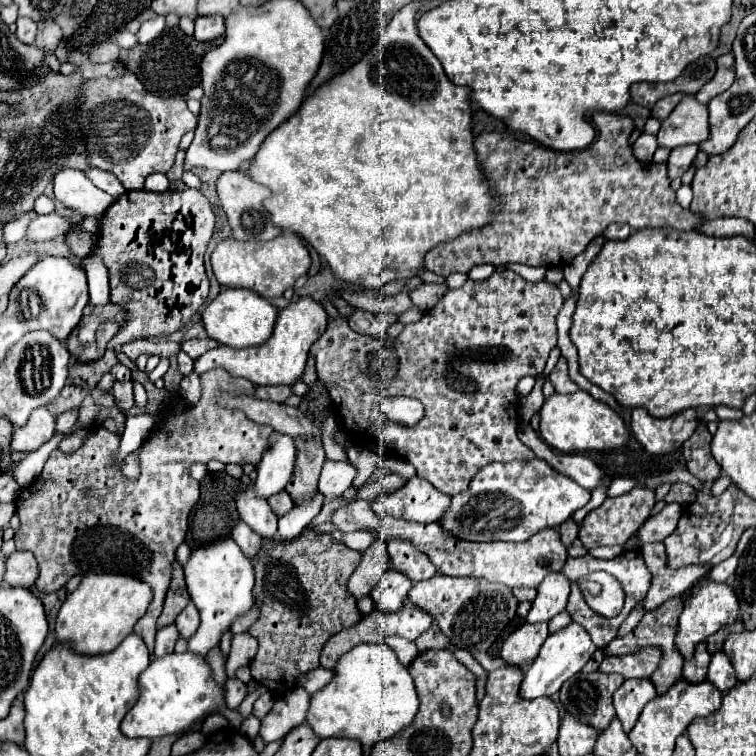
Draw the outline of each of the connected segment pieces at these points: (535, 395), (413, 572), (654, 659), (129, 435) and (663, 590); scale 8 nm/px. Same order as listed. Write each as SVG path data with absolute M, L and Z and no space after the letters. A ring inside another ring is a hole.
M540 374L538 378L536 378L536 386L534 386L534 390L532 390L532 394L528 396L528 398L521 399L521 409L520 409L520 422L530 422L530 418L532 418L532 414L536 414L538 412L538 408L542 406L542 402L544 402L544 396L542 396L542 382L544 382L544 374Z
M394 538L390 540L388 550L390 550L390 568L402 570L404 574L410 576L412 582L420 582L436 574L436 568L430 562L430 558L418 548L414 548L410 540Z
M646 648L634 656L608 656L600 664L602 672L616 672L624 678L650 678L658 664L658 648Z
M138 414L138 416L128 416L126 420L126 430L120 438L120 450L116 452L118 454L118 460L120 458L126 458L130 452L134 452L144 440L148 440L148 436L152 434L154 430L154 418L150 418L148 414Z
M662 542L644 544L642 556L652 574L652 584L644 598L646 612L652 610L656 604L666 602L666 598L684 594L696 580L700 580L702 576L706 576L710 572L710 566L700 566L700 564L692 564L692 566L684 566L684 568L676 568L676 570L670 568L666 562L666 552L664 552Z

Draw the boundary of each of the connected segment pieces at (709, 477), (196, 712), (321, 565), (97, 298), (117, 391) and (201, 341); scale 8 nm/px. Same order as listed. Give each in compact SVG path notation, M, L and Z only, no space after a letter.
M702 424L698 430L682 444L682 452L686 458L688 470L702 482L714 482L720 476L720 466L710 454L710 440L712 434Z
M174 652L164 658L154 658L140 674L140 698L124 716L120 730L128 738L160 738L186 732L212 712L226 714L224 688L212 680L212 672L204 656L192 652Z
M306 528L298 538L286 542L270 538L262 540L260 552L250 560L256 576L254 604L260 608L258 620L248 628L248 634L258 640L258 652L250 662L250 670L254 680L266 686L274 696L282 696L296 688L300 674L306 674L320 666L318 658L326 640L340 630L354 626L354 622L362 618L360 610L356 608L356 598L346 588L348 578L358 568L360 560L360 552L354 552L348 546L336 542L330 534L320 534L312 528Z
M92 250L86 260L84 260L86 276L88 276L88 286L90 286L90 304L92 306L102 306L104 302L110 300L110 284L108 284L108 268L104 266L102 258Z
M132 380L126 382L114 382L114 402L120 410L130 410L134 406L134 394L132 394Z
M190 338L190 340L184 340L184 342L182 342L184 352L188 352L188 356L190 356L192 360L200 358L204 352L208 352L208 350L212 350L212 348L218 348L218 346L220 346L220 344L218 344L216 340L212 340L212 338Z

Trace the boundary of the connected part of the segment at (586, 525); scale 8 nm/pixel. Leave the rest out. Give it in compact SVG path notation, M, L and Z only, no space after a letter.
M636 486L628 494L616 496L616 498L606 498L602 506L594 508L582 522L580 526L580 542L586 548L596 548L596 546L624 546L626 540L636 534L636 530L644 524L644 520L650 516L650 510L654 506L654 490Z

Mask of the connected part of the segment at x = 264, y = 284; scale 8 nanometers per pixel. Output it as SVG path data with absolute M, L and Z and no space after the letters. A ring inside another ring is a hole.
M280 234L272 242L240 242L234 238L222 240L212 252L214 274L224 288L248 288L266 300L282 296L286 288L304 276L310 268L310 252L296 234Z

